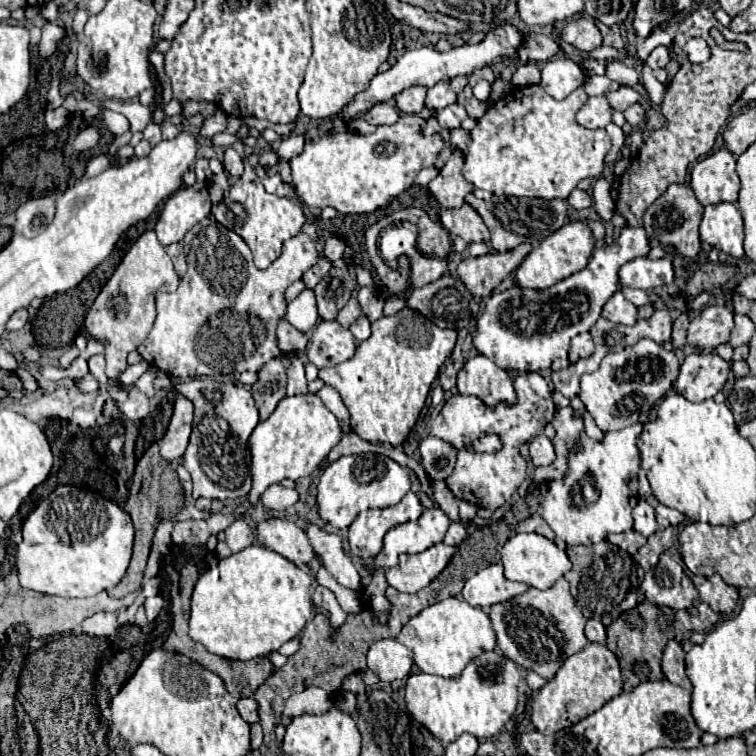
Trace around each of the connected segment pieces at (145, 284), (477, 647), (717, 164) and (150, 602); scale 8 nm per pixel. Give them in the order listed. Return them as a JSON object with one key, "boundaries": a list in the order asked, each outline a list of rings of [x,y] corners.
{"boundaries":[[[[146,231],[124,255],[122,263],[116,267],[110,281],[102,287],[94,305],[86,313],[86,331],[94,337],[106,337],[106,375],[118,377],[126,367],[126,357],[130,351],[138,349],[148,337],[154,319],[156,293],[166,287],[178,287],[178,275],[172,267],[166,249],[158,243],[154,231]]],[[[448,597],[420,611],[402,627],[398,641],[414,651],[414,663],[420,667],[420,671],[446,679],[460,677],[474,657],[496,649],[496,635],[490,617],[482,609],[468,605],[458,597]]],[[[722,147],[720,151],[708,155],[706,159],[698,161],[690,173],[690,185],[696,193],[696,199],[702,205],[710,205],[710,203],[736,203],[738,201],[738,191],[740,191],[740,179],[736,173],[736,157]]],[[[159,594],[154,597],[147,598],[144,601],[144,608],[149,622],[155,620],[155,618],[161,612],[163,605],[164,605],[164,600]]]]}

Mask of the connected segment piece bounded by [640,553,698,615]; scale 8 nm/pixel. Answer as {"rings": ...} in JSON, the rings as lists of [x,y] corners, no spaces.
{"rings":[[[662,553],[658,565],[646,573],[640,591],[658,607],[686,609],[696,615],[694,599],[698,597],[698,591],[684,569],[668,553]]]}

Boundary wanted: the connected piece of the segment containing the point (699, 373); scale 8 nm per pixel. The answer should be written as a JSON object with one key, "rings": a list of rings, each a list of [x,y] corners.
{"rings":[[[694,353],[680,365],[680,375],[676,379],[676,391],[686,399],[700,403],[714,397],[726,383],[730,365],[716,353]]]}

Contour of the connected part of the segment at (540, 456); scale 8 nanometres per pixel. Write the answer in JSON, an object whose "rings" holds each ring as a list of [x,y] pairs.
{"rings":[[[540,433],[530,441],[530,461],[534,467],[550,465],[554,461],[554,445],[546,435]]]}

